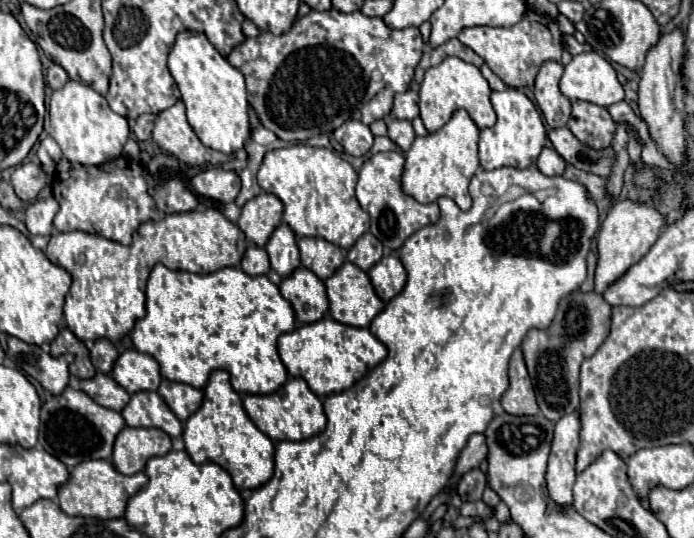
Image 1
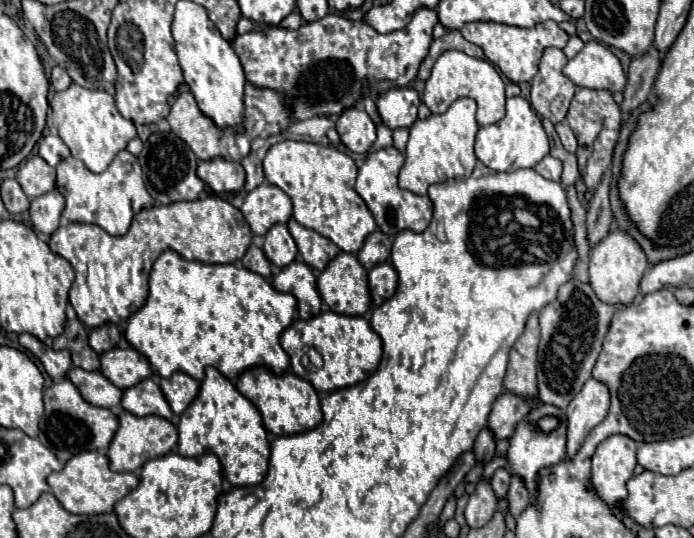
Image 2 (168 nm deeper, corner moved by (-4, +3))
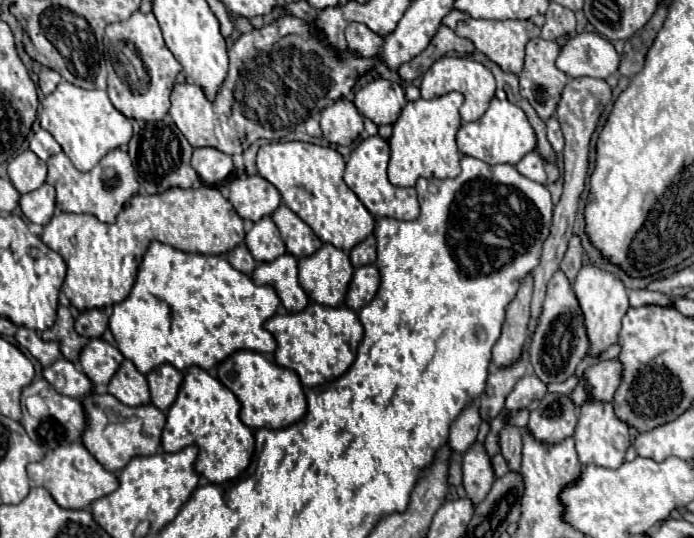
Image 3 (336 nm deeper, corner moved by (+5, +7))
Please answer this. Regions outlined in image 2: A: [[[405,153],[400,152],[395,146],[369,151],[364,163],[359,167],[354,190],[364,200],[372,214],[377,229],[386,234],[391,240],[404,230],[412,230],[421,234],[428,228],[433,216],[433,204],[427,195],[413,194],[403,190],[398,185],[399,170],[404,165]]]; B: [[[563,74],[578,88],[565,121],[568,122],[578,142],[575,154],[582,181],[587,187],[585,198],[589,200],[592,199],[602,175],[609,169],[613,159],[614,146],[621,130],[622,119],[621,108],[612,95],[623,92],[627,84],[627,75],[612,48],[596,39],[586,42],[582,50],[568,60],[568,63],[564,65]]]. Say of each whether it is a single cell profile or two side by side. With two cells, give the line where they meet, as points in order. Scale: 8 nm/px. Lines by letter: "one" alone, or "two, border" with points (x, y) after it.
A: one
B: two, border (578, 88), (605, 89), (612, 94)

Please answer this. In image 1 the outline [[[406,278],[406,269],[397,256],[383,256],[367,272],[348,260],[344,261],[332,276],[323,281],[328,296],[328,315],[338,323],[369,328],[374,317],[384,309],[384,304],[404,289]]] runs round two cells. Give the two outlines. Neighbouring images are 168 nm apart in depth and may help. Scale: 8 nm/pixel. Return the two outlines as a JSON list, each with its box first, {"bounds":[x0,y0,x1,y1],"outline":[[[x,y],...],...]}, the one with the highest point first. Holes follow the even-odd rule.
[{"bounds":[367,256,407,303],"outline":[[[383,256],[378,263],[367,271],[374,292],[383,303],[400,294],[406,283],[407,273],[397,256]]]},{"bounds":[323,261,384,327],"outline":[[[344,261],[334,274],[323,281],[328,296],[329,317],[338,323],[347,324],[351,327],[367,327],[374,317],[384,309],[384,304],[374,292],[374,286],[368,277],[367,272],[361,271],[360,267]]]}]

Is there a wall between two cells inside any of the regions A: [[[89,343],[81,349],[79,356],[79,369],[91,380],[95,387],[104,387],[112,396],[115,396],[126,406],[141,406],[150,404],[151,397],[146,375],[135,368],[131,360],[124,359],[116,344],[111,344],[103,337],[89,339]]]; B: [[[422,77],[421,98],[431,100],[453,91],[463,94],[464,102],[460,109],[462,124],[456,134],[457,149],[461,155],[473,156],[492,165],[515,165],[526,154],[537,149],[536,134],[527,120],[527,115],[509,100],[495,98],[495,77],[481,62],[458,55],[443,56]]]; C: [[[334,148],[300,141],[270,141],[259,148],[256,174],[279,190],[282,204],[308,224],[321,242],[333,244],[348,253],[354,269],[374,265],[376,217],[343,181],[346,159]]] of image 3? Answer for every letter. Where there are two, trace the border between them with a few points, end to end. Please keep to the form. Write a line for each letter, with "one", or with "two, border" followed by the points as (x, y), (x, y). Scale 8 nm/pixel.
A: two, border (124, 359), (108, 383), (103, 386)
B: two, border (494, 96), (490, 100), (488, 108), (477, 119), (462, 123)
C: two, border (373, 235), (369, 234), (347, 252)

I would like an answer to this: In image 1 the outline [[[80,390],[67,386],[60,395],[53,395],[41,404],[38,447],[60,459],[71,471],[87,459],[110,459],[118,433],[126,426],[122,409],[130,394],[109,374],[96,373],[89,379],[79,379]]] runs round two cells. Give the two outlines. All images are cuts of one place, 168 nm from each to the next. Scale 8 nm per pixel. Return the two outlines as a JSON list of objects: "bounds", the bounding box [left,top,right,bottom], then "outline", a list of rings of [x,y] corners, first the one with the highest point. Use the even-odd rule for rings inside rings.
[{"bounds":[79,372,130,412],"outline":[[[97,372],[94,377],[79,379],[79,381],[80,390],[102,407],[122,412],[130,399],[130,394],[120,387],[109,374]]]},{"bounds":[38,386,126,471],"outline":[[[67,386],[60,395],[53,395],[41,404],[38,447],[60,459],[71,471],[77,463],[87,459],[110,459],[118,433],[126,426],[119,411],[102,407],[84,391]]]}]

